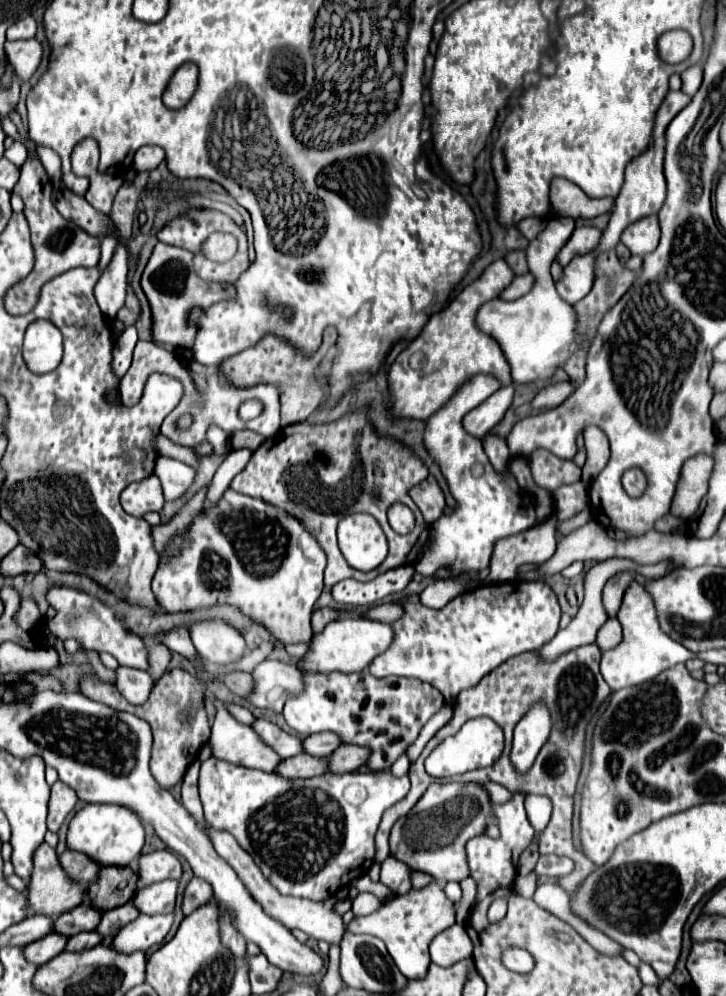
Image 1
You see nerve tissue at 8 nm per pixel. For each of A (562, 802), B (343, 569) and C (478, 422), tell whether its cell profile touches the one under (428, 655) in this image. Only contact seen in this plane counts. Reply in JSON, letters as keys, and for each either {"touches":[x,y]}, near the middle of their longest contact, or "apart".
{"A":{"touches":[485,675]},"B":"apart","C":"apart"}

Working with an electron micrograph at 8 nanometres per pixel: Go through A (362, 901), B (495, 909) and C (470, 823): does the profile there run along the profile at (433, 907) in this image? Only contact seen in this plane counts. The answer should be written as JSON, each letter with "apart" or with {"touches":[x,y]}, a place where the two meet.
{"A":{"touches":[369,914]},"B":"apart","C":{"touches":[437,882]}}

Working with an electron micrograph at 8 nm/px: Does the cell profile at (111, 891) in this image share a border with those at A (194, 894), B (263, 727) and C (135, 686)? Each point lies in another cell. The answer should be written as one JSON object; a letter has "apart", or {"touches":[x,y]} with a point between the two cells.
{"A":"apart","B":"apart","C":"apart"}

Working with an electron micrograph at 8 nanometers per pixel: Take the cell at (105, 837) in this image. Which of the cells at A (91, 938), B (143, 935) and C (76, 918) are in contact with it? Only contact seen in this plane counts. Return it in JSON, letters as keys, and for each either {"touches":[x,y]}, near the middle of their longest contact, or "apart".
{"A":"apart","B":"apart","C":"apart"}

